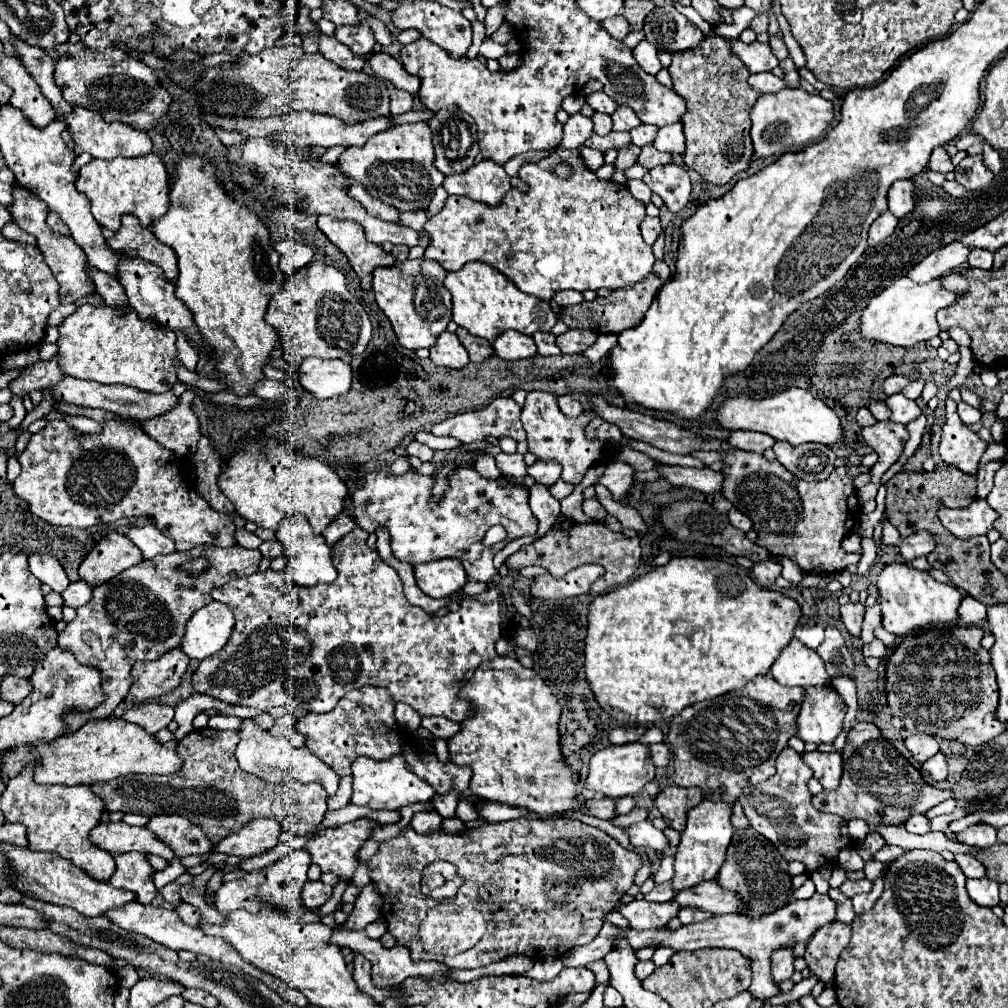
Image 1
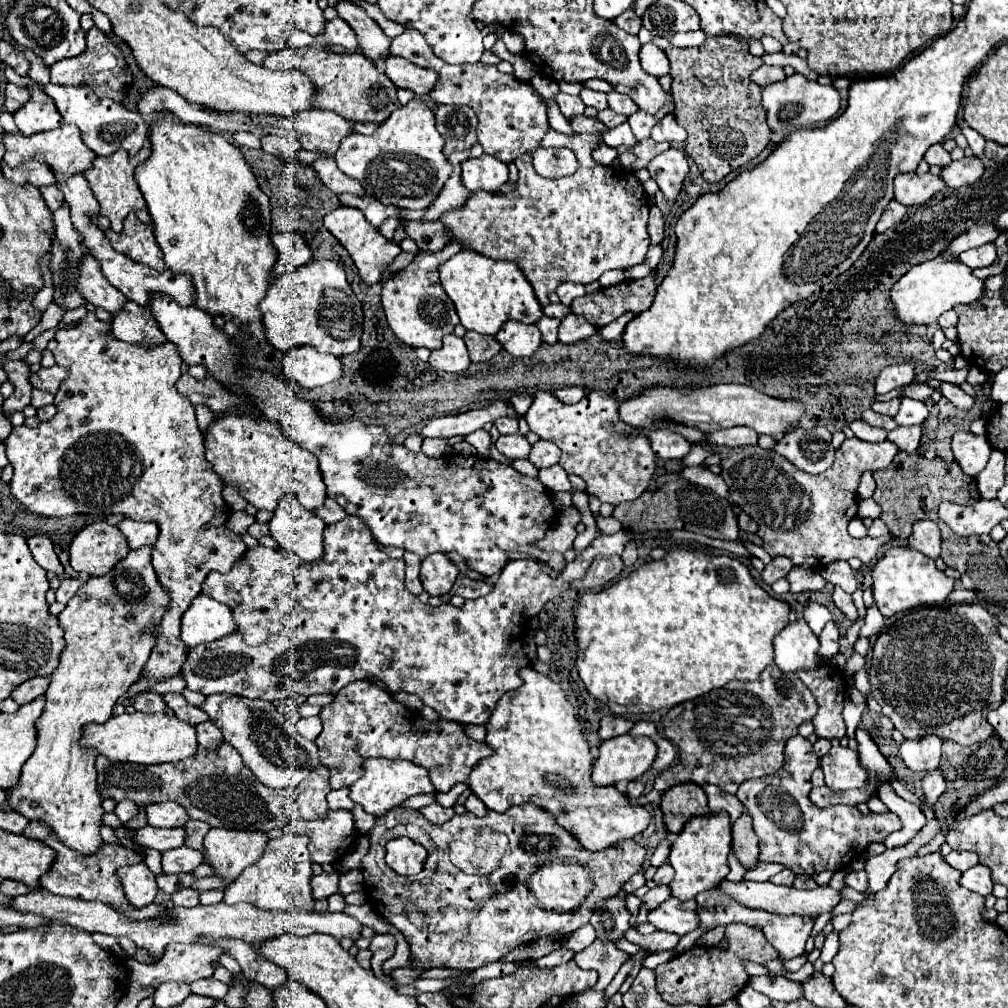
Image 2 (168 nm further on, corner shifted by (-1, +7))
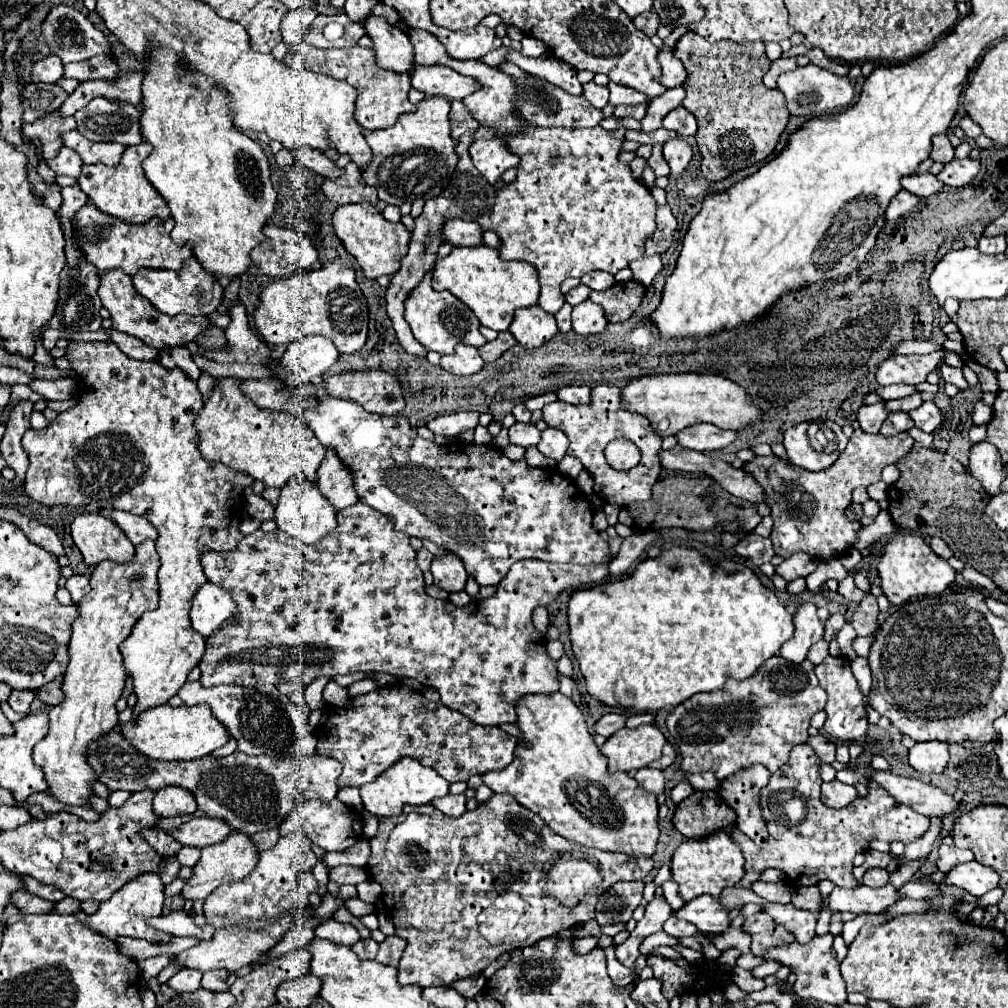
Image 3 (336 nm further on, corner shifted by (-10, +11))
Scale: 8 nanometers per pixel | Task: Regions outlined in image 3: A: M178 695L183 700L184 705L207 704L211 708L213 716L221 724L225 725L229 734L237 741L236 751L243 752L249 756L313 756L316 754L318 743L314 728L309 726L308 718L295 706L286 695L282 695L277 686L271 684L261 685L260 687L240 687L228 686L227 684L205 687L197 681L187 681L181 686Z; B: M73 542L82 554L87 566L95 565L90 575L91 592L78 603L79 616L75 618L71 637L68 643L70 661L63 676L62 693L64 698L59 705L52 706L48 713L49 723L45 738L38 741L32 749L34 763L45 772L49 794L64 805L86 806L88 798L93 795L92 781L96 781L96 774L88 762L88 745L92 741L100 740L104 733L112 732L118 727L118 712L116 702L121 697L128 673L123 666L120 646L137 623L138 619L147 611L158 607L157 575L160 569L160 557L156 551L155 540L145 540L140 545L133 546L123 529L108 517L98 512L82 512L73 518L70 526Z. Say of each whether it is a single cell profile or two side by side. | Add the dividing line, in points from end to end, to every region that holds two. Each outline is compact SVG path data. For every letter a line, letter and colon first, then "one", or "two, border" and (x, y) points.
A: one
B: two, border (135, 546), (133, 556), (125, 562), (105, 559), (95, 566)

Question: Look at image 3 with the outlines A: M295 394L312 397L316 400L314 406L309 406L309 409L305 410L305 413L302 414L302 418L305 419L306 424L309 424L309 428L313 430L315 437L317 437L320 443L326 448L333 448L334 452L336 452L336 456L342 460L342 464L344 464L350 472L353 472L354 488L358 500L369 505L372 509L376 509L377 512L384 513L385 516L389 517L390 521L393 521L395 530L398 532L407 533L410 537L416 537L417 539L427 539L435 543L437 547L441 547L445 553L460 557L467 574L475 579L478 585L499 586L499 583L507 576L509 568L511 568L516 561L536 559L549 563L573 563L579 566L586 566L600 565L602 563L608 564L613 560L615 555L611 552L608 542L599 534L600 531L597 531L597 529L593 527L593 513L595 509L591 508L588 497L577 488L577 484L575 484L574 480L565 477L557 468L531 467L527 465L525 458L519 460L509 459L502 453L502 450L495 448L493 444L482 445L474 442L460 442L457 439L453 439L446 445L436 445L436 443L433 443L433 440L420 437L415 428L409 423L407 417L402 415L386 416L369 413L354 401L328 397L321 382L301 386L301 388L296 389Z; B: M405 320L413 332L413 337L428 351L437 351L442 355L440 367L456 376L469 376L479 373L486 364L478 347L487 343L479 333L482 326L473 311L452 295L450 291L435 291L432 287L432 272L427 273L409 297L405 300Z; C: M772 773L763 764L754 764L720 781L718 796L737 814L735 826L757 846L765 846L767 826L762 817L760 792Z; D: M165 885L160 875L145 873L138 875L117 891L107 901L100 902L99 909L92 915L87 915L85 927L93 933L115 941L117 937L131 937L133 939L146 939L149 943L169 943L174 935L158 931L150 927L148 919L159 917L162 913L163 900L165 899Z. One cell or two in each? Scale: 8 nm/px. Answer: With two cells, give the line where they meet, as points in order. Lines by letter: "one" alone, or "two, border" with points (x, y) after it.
A: one
B: two, border (477, 348), (461, 342), (451, 353), (442, 355)
C: one
D: one

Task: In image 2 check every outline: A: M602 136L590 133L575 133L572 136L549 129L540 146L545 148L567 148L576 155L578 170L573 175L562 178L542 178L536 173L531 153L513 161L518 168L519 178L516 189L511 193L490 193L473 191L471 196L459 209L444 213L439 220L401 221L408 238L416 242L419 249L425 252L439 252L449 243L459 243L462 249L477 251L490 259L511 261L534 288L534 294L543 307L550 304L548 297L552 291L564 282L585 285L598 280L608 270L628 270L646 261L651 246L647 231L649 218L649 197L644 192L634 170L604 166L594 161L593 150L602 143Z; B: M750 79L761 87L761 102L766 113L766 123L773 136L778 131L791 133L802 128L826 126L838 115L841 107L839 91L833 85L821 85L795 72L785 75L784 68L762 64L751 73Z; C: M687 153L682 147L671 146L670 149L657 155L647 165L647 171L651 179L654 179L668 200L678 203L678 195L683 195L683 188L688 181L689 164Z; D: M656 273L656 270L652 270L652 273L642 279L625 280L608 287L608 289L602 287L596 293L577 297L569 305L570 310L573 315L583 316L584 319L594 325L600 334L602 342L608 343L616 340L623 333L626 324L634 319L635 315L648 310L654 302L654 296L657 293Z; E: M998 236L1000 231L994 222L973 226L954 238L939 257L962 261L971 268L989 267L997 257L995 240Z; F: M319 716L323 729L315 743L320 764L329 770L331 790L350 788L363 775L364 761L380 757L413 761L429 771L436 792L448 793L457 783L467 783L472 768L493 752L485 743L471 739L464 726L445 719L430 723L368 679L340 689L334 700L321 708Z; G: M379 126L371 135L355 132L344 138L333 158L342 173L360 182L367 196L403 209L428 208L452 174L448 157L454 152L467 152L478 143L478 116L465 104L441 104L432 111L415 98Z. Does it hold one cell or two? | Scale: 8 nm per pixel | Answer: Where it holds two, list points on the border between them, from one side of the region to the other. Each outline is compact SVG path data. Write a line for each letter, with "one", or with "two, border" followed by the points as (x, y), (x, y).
A: two, border (439, 219), (450, 232), (449, 242)
B: two, border (787, 76), (782, 80), (768, 83), (761, 88)
C: one
D: two, border (634, 316), (630, 312), (626, 312), (602, 325), (597, 330)
E: two, border (994, 242), (990, 241), (979, 246), (967, 248), (957, 257), (958, 259)
F: one
G: two, border (433, 111), (434, 124), (444, 142), (442, 151), (447, 158)

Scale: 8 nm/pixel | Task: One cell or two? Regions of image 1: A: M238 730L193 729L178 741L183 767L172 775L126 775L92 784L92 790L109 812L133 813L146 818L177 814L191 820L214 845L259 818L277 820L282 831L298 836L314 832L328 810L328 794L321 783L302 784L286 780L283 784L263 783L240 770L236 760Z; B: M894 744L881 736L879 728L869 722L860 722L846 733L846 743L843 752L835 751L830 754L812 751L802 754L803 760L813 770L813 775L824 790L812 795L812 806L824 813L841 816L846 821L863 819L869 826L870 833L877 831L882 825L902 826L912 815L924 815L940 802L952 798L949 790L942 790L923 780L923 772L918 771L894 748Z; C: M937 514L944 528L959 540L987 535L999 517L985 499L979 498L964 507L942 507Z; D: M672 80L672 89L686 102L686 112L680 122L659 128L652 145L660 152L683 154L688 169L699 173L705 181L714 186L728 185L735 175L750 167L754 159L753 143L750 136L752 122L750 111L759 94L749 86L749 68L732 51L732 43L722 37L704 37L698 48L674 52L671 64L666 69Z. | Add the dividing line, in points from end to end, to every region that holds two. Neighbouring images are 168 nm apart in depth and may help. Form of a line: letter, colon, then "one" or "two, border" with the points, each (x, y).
A: one
B: two, border (842, 752), (841, 779), (833, 790), (824, 789)
C: one
D: two, border (680, 120), (685, 138), (684, 154)

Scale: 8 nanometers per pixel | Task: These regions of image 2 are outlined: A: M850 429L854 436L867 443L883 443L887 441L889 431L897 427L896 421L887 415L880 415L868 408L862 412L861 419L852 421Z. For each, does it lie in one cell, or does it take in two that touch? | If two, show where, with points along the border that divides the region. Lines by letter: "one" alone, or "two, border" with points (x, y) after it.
A: two, border (861, 419), (875, 427), (884, 428), (888, 432)

